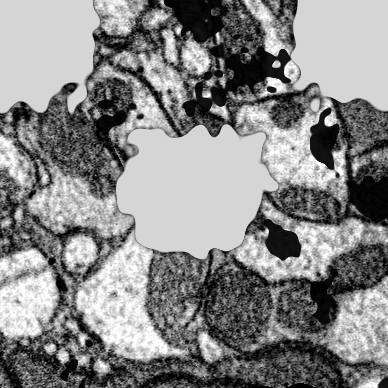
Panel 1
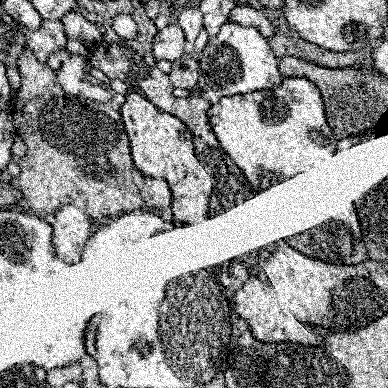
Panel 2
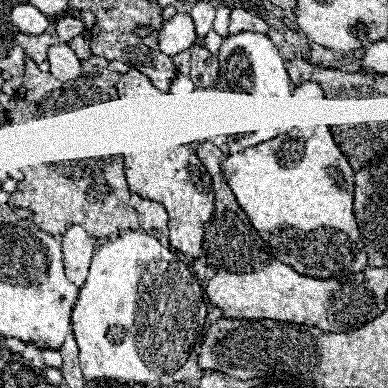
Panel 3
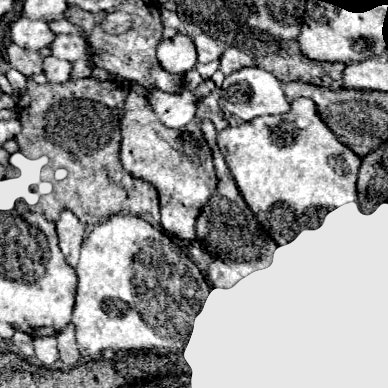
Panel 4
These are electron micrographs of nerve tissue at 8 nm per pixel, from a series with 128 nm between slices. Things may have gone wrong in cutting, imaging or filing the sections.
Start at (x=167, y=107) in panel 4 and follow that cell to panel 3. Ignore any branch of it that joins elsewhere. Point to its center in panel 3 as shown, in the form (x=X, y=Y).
(x=183, y=87)

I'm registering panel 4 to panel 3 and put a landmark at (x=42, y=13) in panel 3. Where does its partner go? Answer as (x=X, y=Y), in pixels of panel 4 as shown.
(x=39, y=26)

